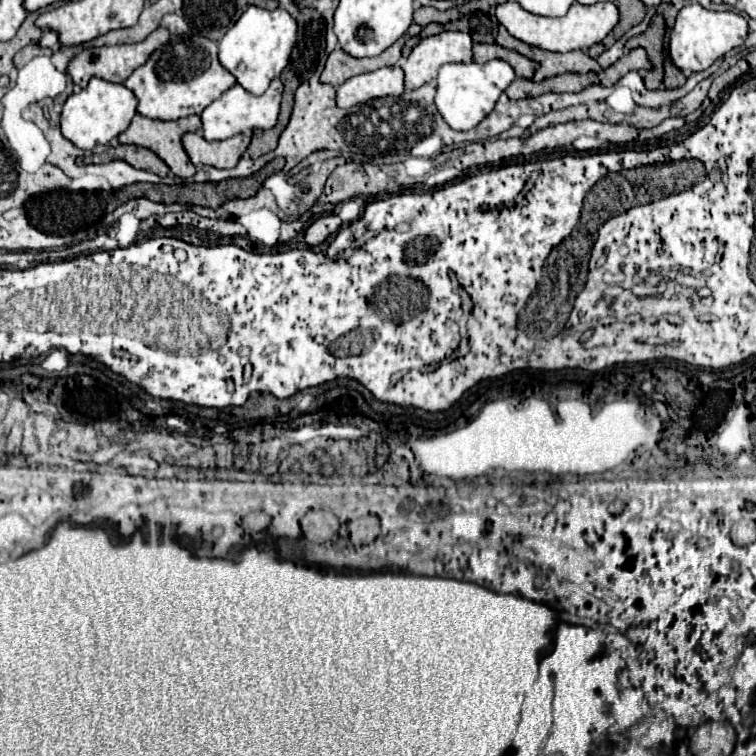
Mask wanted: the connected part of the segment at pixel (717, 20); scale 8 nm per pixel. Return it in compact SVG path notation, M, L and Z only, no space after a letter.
M699 3L685 5L679 15L677 23L669 35L669 55L679 71L685 75L705 71L711 67L719 57L729 53L735 47L741 47L747 37L747 21L731 11L707 11Z

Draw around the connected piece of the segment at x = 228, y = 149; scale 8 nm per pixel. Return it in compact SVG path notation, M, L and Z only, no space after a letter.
M185 133L183 147L193 165L211 165L217 169L233 169L249 147L249 133L223 141L205 141L201 133Z

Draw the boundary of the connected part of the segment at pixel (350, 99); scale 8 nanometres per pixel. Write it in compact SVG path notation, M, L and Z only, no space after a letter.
M393 65L347 79L341 87L337 87L337 105L341 109L349 109L369 99L397 95L403 95L403 71L399 65Z

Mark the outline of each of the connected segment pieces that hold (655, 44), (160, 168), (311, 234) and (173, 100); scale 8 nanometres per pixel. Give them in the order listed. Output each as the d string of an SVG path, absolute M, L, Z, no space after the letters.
M655 15L651 19L651 25L645 33L631 37L625 47L627 49L637 49L643 47L649 55L649 61L653 65L653 69L661 71L663 69L663 37L665 37L665 21L661 15Z
M119 145L119 147L113 147L107 153L87 157L87 163L109 163L109 161L117 161L117 159L127 161L135 169L151 171L151 173L155 173L159 177L165 177L169 173L169 167L153 151L149 151L145 147L137 147L137 145Z
M339 215L319 217L319 219L315 219L315 221L309 225L309 229L305 231L305 241L307 241L307 245L317 247L317 245L325 243L339 227L341 227Z
M173 35L161 45L145 65L135 69L125 81L139 99L137 113L149 119L173 121L189 115L199 115L221 93L235 85L235 77L221 67L217 59L217 43L201 35Z

